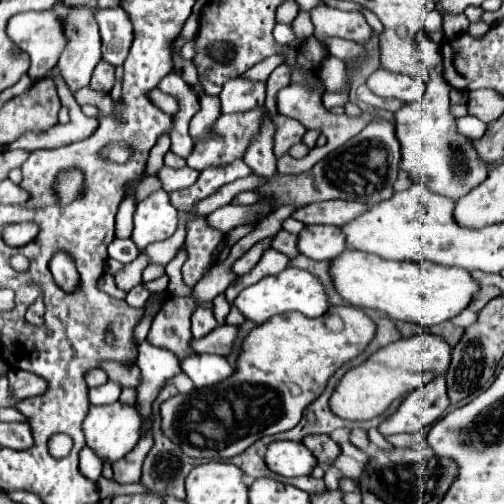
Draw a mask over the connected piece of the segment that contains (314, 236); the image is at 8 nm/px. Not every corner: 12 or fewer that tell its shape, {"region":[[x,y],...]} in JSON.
{"region":[[307,225],[297,249],[331,261],[345,249],[339,227]]}

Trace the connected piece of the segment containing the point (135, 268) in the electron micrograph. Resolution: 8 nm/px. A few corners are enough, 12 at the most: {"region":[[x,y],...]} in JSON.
{"region":[[141,251],[135,261],[115,273],[117,287],[129,291],[141,283],[149,257]]}

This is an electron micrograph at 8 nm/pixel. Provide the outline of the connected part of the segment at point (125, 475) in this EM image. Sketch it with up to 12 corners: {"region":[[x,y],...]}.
{"region":[[153,437],[141,439],[127,457],[113,463],[117,483],[137,483]]}

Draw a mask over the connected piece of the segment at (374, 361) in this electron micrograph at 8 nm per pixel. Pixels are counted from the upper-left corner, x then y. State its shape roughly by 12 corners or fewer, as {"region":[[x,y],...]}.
{"region":[[413,335],[351,367],[331,411],[367,421],[443,375],[451,347]]}

